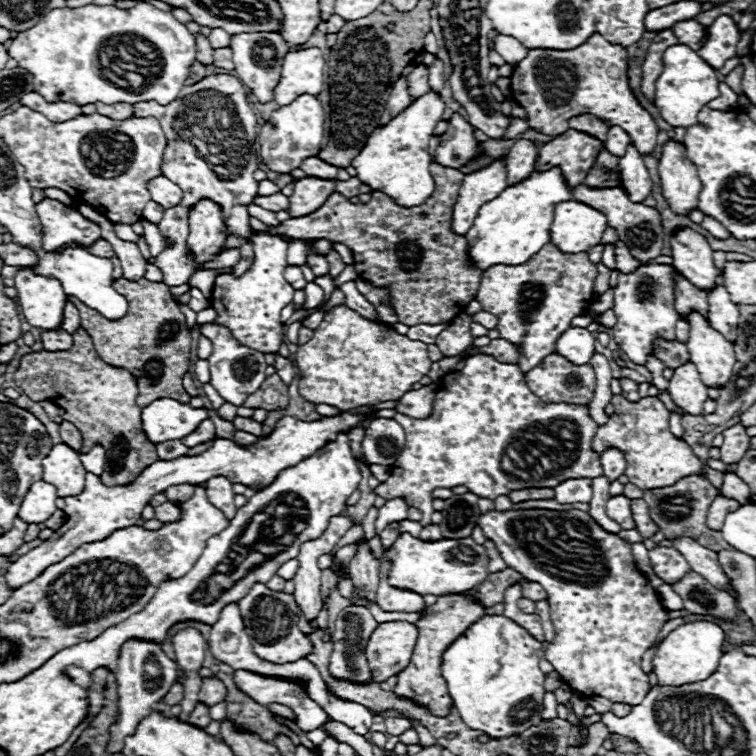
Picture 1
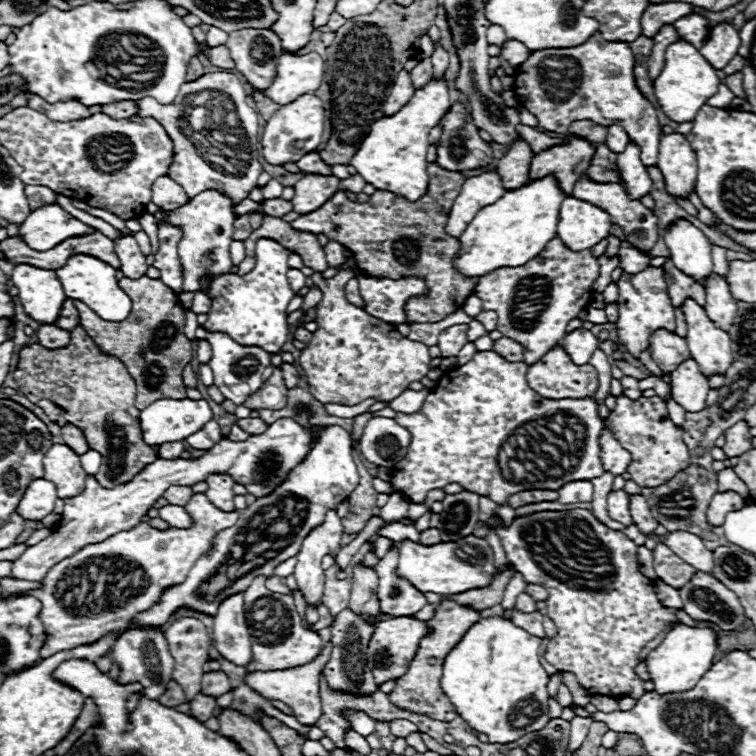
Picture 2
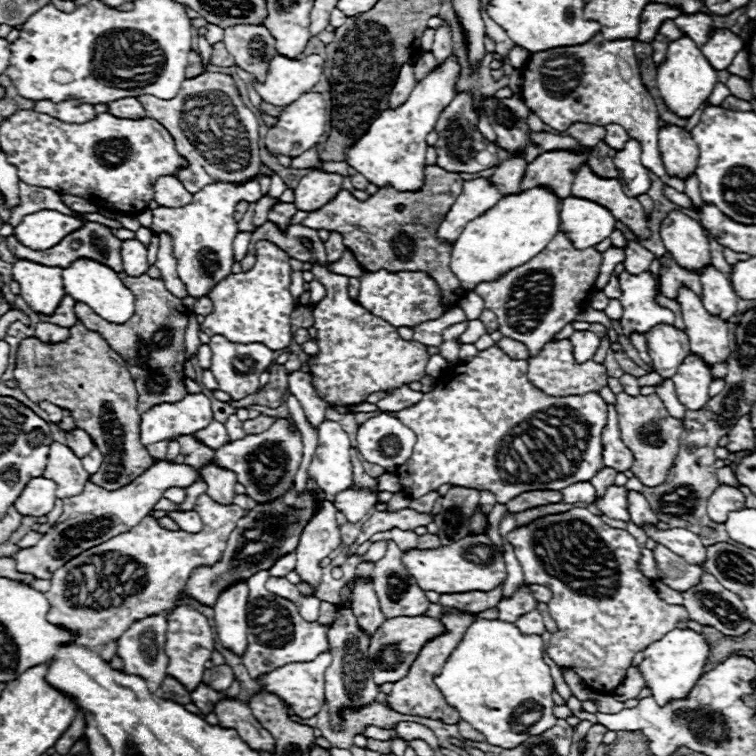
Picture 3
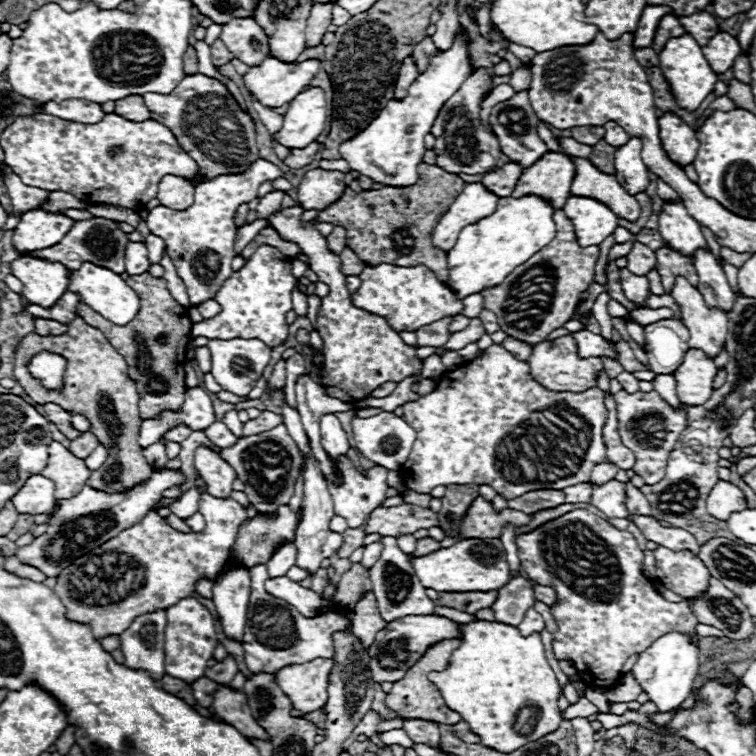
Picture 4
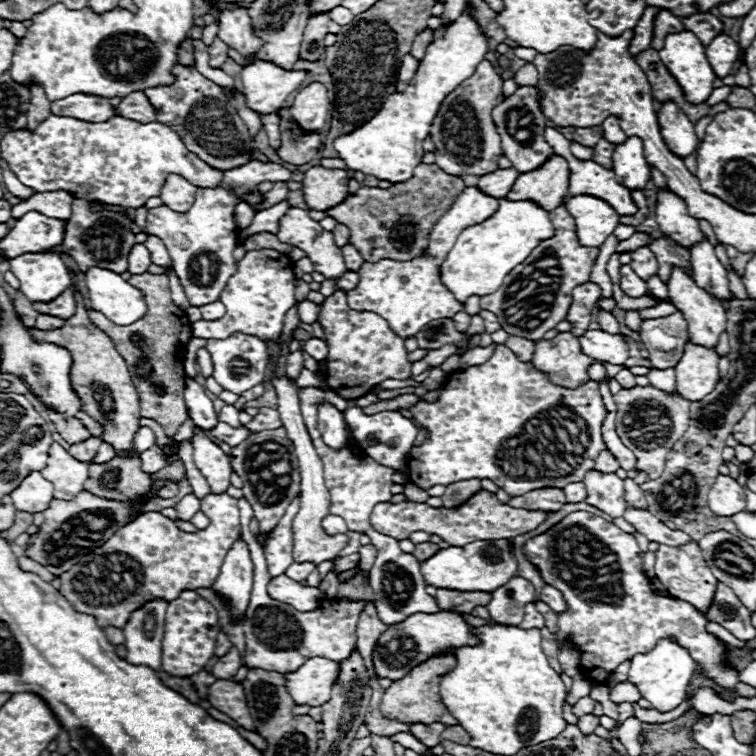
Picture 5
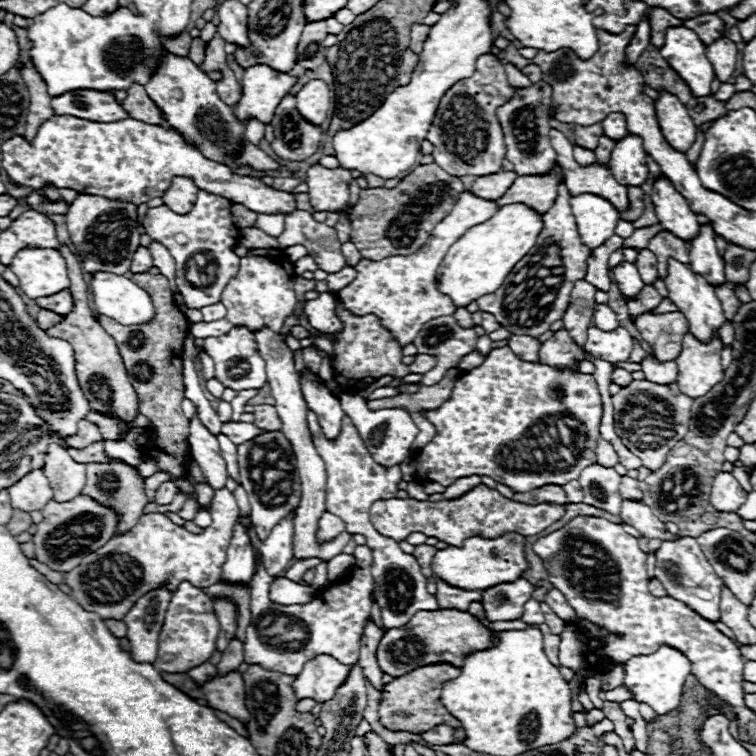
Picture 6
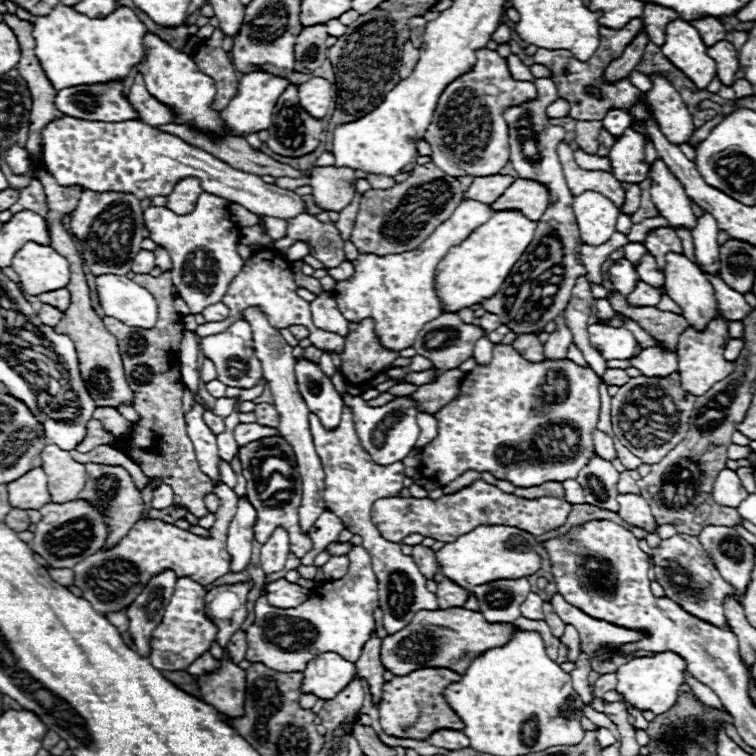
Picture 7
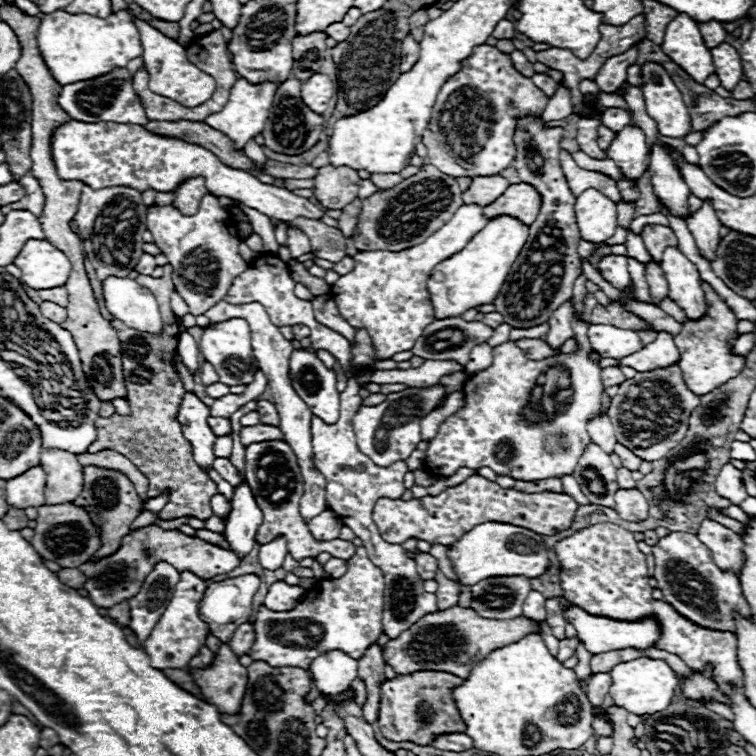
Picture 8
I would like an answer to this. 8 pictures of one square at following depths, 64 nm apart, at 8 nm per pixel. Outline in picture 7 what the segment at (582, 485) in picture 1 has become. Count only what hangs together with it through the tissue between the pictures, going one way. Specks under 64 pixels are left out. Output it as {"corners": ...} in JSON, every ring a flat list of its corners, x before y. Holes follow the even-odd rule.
{"corners":[[568,478,562,484,564,484,564,490,566,490,566,500,568,502,572,502,572,504,582,504,584,502,584,490,582,490,582,486,576,480]]}

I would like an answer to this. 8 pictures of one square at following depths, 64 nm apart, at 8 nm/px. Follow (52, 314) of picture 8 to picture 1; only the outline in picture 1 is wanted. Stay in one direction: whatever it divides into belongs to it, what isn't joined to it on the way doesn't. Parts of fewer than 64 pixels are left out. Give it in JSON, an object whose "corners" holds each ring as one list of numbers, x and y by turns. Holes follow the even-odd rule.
{"corners":[[44,330,42,332,42,346,48,352,58,352,58,350,68,350,72,346,72,334,66,330]]}

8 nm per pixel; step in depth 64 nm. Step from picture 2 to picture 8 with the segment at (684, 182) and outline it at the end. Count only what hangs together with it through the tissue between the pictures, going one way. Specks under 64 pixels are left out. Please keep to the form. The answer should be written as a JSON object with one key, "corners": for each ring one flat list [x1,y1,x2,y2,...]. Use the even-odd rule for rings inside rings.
{"corners":[[644,62,642,72,642,94,650,118,656,120,658,132,672,138,684,138,690,134,690,114,682,100,680,90,668,76,668,72,656,62]]}

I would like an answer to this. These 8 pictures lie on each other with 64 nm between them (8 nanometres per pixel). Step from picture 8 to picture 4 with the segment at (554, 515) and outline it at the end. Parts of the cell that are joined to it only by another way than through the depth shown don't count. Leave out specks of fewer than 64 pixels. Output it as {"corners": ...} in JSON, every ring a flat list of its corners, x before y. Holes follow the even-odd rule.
{"corners":[[478,496,470,504,470,510,466,510,466,516,462,516,458,540,500,538,506,524,512,524,514,528,522,528,530,522,532,522,532,514,512,510,512,508,504,508,498,512,498,510,494,510,492,502],[400,504,400,506,378,506,366,520,364,532,366,534,382,534,382,536,404,536,414,534,416,530,440,526,438,514,430,508,420,508,416,504]]}

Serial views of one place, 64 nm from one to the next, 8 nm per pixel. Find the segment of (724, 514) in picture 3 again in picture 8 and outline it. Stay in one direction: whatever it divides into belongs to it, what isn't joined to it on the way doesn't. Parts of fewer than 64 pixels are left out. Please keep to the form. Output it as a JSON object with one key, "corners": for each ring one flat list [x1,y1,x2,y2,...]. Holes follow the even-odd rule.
{"corners":[[730,462,722,466,718,478,716,478,716,492,724,498,728,498,732,504,740,504,748,498,746,486,742,482,742,470,734,468]]}

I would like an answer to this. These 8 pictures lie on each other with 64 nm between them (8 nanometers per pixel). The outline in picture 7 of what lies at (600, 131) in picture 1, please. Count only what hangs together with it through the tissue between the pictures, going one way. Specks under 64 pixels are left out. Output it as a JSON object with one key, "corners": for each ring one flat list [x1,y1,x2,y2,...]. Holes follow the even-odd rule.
{"corners":[[576,122,576,142,580,146,580,150,588,152,588,154,596,154,598,152,598,134,602,130,602,122]]}

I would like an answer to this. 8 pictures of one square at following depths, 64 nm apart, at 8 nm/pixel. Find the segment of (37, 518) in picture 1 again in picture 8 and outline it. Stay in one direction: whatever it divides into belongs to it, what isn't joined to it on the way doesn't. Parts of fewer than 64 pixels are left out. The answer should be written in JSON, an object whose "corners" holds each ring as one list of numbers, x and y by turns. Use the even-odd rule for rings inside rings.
{"corners":[[34,466,6,482,6,502,10,502,14,508,38,508,44,504,44,486,46,472,42,466]]}

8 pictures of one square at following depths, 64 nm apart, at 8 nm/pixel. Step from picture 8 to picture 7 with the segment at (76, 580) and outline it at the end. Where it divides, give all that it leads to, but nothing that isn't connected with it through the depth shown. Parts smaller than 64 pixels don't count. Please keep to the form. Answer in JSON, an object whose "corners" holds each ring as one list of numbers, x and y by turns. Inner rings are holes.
{"corners":[[46,568,50,572,50,576,54,580,58,580,62,586,72,586,74,584,74,576,70,568]]}

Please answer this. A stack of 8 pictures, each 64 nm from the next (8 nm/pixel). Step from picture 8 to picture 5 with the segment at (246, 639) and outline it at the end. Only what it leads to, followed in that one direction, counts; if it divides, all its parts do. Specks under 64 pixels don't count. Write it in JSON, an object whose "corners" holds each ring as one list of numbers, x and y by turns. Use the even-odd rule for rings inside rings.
{"corners":[[232,646,232,648,228,650,228,654,222,656,222,658,212,666,212,674,214,674,216,678,232,678,240,666,242,666,240,652]]}

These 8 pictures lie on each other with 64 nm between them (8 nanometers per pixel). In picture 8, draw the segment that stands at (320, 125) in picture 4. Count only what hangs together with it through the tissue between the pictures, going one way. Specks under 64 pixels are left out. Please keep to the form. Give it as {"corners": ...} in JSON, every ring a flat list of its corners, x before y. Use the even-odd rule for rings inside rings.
{"corners":[[314,74,306,82,302,82,302,100,310,110,318,114,324,114,324,110,328,108,332,92,334,84,326,74]]}

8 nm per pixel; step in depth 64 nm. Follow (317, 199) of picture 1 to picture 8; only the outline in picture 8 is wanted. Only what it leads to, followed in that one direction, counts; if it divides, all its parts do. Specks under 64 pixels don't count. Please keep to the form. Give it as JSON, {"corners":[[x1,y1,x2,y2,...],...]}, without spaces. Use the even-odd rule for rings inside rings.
{"corners":[[324,166,318,168,314,178,314,196,324,208,342,210,346,204,356,200,358,196,360,176,356,170,346,166]]}

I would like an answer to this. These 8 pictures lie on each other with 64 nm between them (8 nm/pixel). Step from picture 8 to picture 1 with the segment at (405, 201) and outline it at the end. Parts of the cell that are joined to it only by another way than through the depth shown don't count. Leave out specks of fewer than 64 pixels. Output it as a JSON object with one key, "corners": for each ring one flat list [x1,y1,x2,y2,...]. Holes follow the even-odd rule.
{"corners":[[432,162,430,166,432,178,434,178,434,198,430,202,424,202,422,206,404,208,396,202,390,202,386,194,372,192,372,200,368,204,352,204,342,194,334,192,324,206,320,206,314,212,314,232,294,232,298,238,326,238,330,242,340,242,348,246,354,254,354,268,358,274,364,274,360,278,372,282,374,286,390,286,392,288,392,302,396,308,396,314,402,324,414,326,414,324,438,324,448,322,450,318,464,312,464,306,476,298,482,272,478,268,468,266,468,242,464,236,452,234,450,222,452,222,452,210,458,198,458,190,462,186,464,174,454,168,440,166]]}

